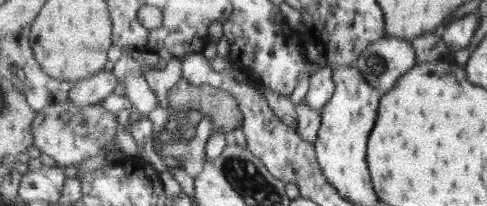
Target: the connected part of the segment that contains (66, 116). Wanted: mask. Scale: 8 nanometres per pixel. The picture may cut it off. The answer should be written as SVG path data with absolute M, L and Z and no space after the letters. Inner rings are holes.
M56 101L50 107L37 111L32 121L32 139L34 148L44 153L60 166L70 167L81 161L102 155L105 157L112 150L114 135L118 129L118 117L115 110L105 109L100 103L79 107L68 101Z

